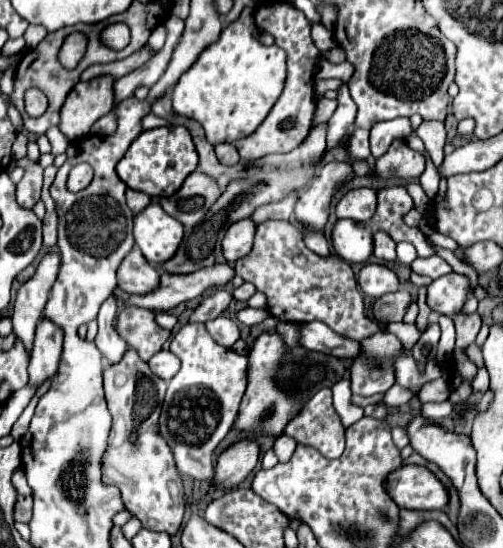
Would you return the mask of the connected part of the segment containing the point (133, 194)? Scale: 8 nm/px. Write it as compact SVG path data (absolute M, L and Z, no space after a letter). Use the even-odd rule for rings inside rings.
M132 188L126 190L126 200L128 200L128 208L130 208L134 214L138 214L140 210L144 210L144 208L152 202L152 198L150 198L148 194L138 192L138 190L132 190Z

